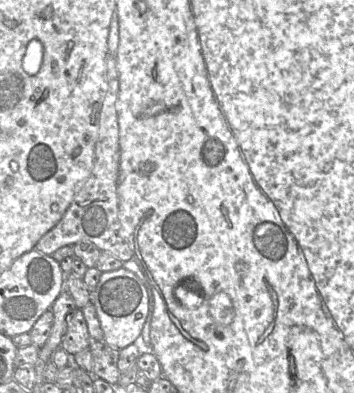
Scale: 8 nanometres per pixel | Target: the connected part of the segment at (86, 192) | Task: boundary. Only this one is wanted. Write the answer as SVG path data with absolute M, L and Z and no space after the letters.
M107 51L107 90L101 104L99 134L97 135L96 146L94 147L94 160L88 180L75 195L59 221L32 248L41 253L51 255L63 246L73 246L80 241L89 241L100 251L110 253L122 262L133 259L133 251L123 237L121 237L121 224L119 220L119 73L116 58Z

